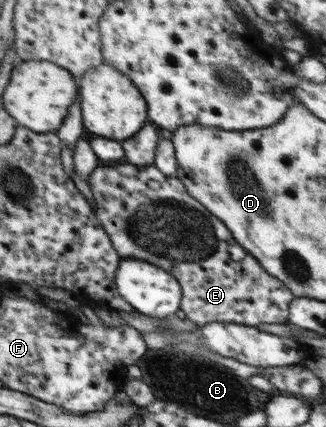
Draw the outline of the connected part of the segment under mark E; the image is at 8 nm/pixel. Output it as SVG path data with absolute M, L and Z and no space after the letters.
M152 165L97 166L87 177L95 201L94 216L104 227L112 246L121 258L133 257L153 263L179 281L181 310L197 326L212 322L230 322L245 326L286 323L288 306L295 296L279 279L269 275L257 258L245 252L232 237L231 231L187 193L180 179L164 176Z

